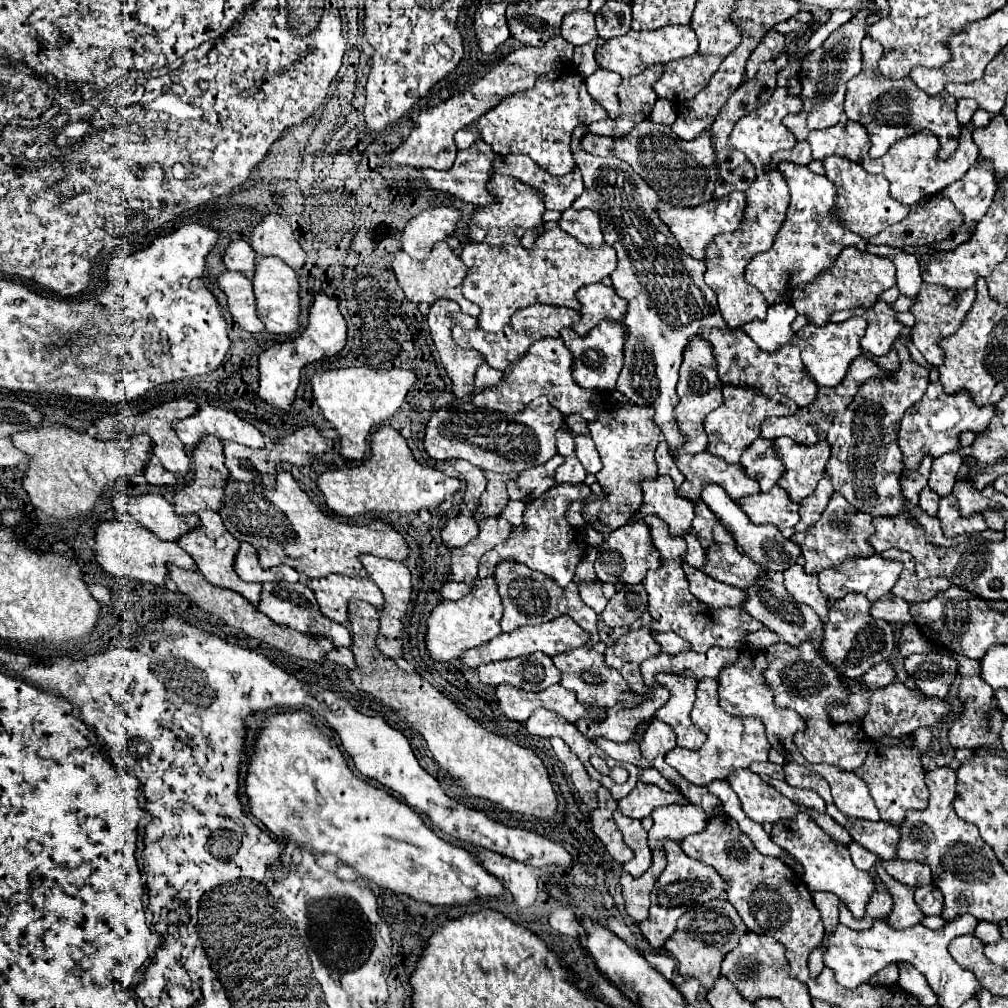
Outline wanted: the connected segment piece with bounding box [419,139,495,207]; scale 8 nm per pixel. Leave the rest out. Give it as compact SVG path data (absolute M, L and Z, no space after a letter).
M479 139L469 149L457 151L455 165L449 171L435 171L435 169L419 169L419 171L421 171L423 181L429 189L439 191L439 193L449 193L449 195L453 195L461 201L467 201L467 203L473 203L473 205L481 207L481 205L493 201L489 191L485 191L485 179L489 179L489 175L491 175L491 161L493 159L495 159L493 149Z

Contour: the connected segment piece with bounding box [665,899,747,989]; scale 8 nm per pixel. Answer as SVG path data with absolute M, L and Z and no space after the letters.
M713 899L709 903L691 907L677 919L675 933L665 941L665 951L677 959L679 973L683 977L695 977L705 989L711 989L719 977L719 965L723 957L737 947L739 937L747 933L745 923L737 915L735 907L723 899Z

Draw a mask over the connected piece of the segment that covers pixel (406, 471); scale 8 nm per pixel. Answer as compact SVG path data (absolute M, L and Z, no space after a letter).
M383 425L371 435L371 453L365 461L357 467L325 471L319 475L317 485L330 510L345 517L356 517L366 512L419 511L421 507L435 507L445 501L445 497L457 493L459 479L417 463L401 433Z

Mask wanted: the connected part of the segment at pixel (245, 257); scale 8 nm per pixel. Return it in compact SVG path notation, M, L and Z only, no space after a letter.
M239 239L239 241L231 241L229 247L223 253L223 263L229 271L239 271L243 275L251 275L253 273L253 263L257 261L257 257L253 255L253 249L249 247L247 241Z

